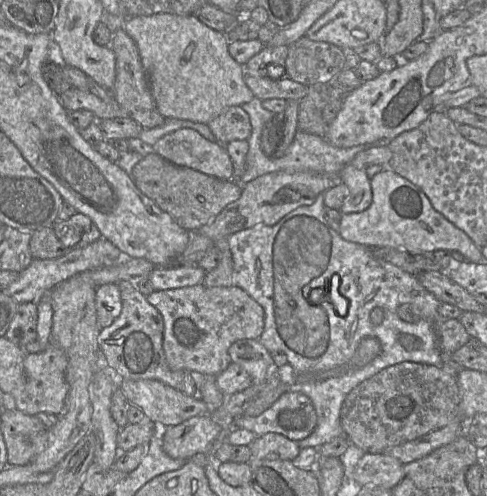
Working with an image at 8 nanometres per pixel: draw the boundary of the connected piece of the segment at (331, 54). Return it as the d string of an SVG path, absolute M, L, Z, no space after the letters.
M302 37L289 46L286 76L306 86L332 83L345 69L344 51L330 43Z

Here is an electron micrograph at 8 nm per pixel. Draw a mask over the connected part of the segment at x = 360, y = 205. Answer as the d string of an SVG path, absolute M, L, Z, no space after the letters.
M345 165L339 172L339 179L349 188L349 196L339 210L342 214L362 212L371 205L372 189L365 170Z

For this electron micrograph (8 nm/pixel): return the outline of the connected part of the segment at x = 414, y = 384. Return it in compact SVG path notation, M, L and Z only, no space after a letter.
M401 362L391 365L360 383L345 399L340 413L344 435L365 454L386 452L393 446L414 440L442 428L458 417L460 394L456 376L439 367Z

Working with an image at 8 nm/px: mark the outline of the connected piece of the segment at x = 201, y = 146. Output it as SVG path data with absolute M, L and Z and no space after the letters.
M182 128L164 135L152 151L176 166L220 180L234 180L234 166L225 145L205 139L194 129Z

